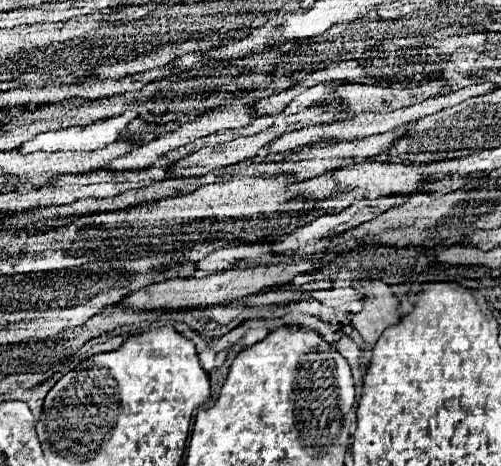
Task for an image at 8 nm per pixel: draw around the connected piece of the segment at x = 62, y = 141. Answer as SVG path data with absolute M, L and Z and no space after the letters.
M124 112L122 116L94 122L90 126L72 126L66 130L44 132L20 146L20 154L32 152L60 152L60 150L96 150L112 144L120 132L126 130L128 122L138 118L136 112Z

